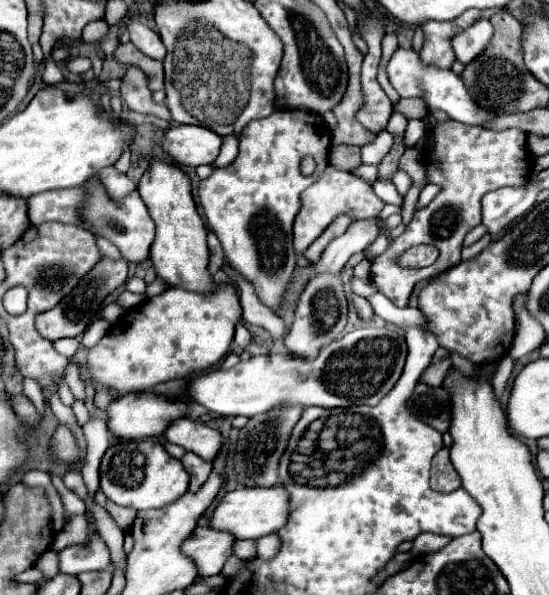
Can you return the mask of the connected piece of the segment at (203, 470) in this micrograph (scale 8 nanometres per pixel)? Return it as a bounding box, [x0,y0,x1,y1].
[181,452,211,490]

